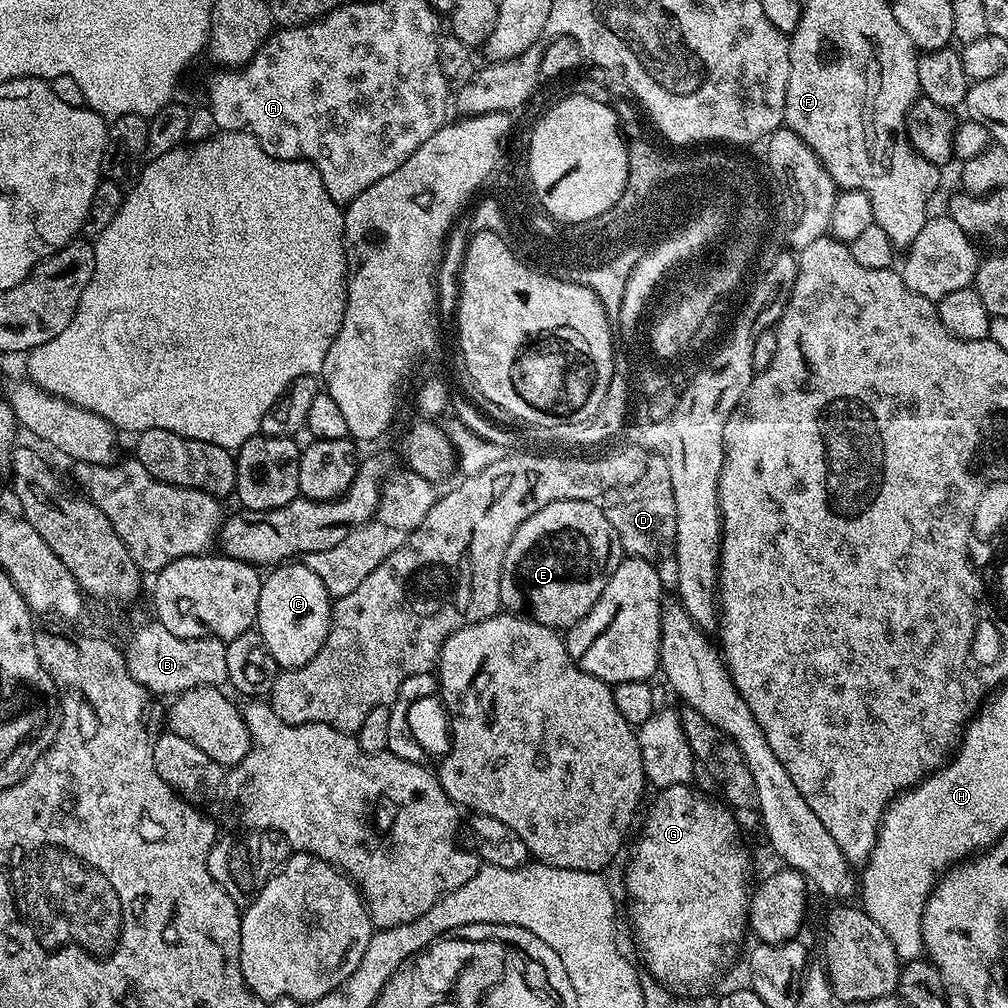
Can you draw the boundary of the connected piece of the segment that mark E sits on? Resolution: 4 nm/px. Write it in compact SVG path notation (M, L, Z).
M555 500L518 526L500 575L500 603L509 613L523 614L547 628L570 629L586 618L625 556L599 503Z

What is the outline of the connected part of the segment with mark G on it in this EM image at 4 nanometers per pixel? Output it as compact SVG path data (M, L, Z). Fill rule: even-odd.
M688 784L661 788L655 795L644 833L628 864L632 928L636 931L636 944L644 959L643 967L658 983L677 997L684 997L687 992L704 995L712 988L720 968L741 955L740 943L749 927L750 852L747 847L744 849L740 828L732 817L733 809L727 803L711 800Z

